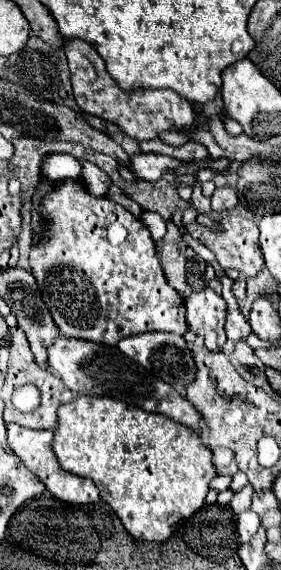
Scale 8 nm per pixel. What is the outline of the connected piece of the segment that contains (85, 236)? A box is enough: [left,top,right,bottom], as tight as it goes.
[30,178,186,346]

